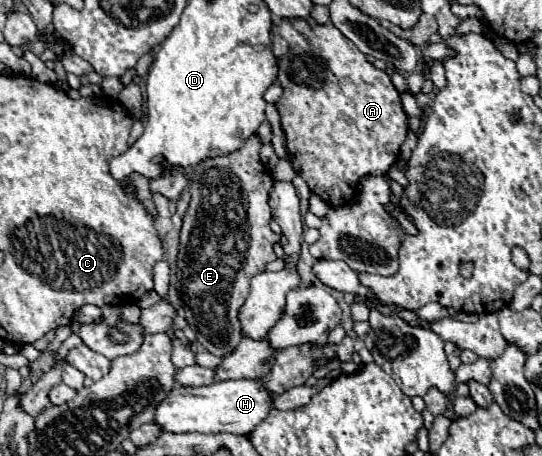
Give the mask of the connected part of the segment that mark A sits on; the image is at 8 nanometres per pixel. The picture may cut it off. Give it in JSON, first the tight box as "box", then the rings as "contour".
{"box":[272,19,408,207],"contour":[[[282,19],[280,25],[274,25],[272,27],[272,49],[274,49],[274,55],[278,59],[278,81],[282,87],[284,87],[284,95],[282,99],[278,99],[276,107],[278,107],[278,113],[280,113],[280,119],[282,119],[282,131],[286,135],[286,149],[288,149],[288,159],[290,163],[294,165],[296,173],[308,183],[310,191],[316,193],[318,197],[322,197],[328,205],[332,207],[338,207],[338,205],[346,205],[350,201],[354,201],[358,197],[358,181],[362,177],[368,177],[368,175],[382,175],[382,173],[388,173],[388,169],[392,167],[392,163],[398,161],[398,155],[400,155],[400,147],[406,139],[406,133],[408,133],[408,115],[404,113],[402,105],[400,105],[400,93],[396,91],[396,87],[392,85],[390,77],[376,69],[372,63],[368,63],[366,55],[348,39],[344,37],[334,25],[312,25],[308,21],[302,21],[302,19]]]}

